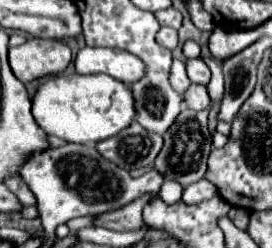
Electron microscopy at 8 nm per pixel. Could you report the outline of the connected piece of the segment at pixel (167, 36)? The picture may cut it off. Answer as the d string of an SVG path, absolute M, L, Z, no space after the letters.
M163 26L159 32L157 32L157 42L169 50L173 50L177 46L177 30L175 28L169 28L169 26Z

